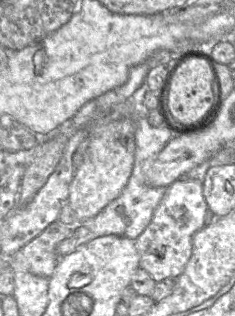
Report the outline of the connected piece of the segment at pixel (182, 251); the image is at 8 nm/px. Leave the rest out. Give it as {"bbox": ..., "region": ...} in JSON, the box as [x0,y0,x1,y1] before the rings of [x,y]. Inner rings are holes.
{"bbox":[135,178,207,282],"region":[[[180,178],[171,183],[149,225],[135,239],[140,268],[148,272],[156,282],[179,276],[192,255],[193,236],[205,226],[207,211],[202,182]]]}

